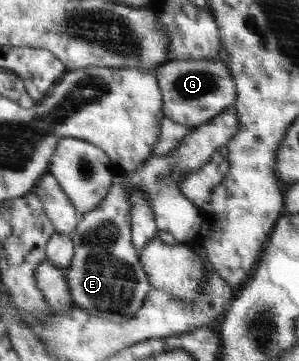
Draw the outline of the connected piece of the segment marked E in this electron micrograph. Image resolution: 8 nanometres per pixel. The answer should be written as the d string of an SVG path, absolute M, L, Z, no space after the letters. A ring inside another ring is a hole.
M233 106L228 107L216 119L195 127L171 155L149 156L149 160L145 160L145 164L136 171L120 171L107 198L99 207L85 212L70 234L75 242L75 255L71 267L64 273L77 308L113 321L131 320L136 315L147 302L145 298L153 288L147 280L148 276L145 276L144 266L141 265L140 250L132 243L130 234L132 192L138 190L151 200L155 225L159 231L171 233L179 243L195 241L203 226L203 213L199 206L184 196L181 185L193 171L201 170L221 147L227 145L240 132L240 128L239 113Z

